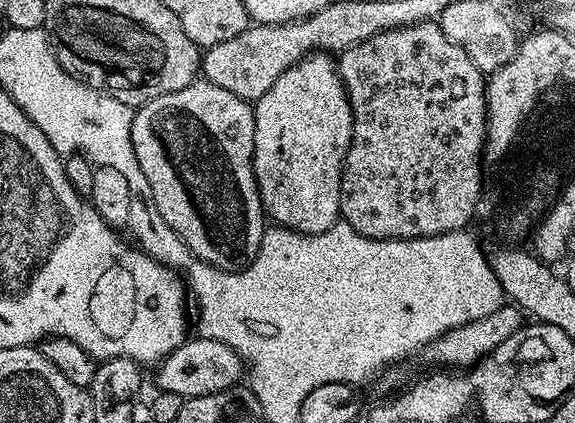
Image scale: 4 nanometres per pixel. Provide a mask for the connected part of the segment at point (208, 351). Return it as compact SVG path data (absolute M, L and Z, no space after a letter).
M196 335L195 340L192 338L184 339L182 344L172 350L169 355L163 360L160 360L157 365L159 373L155 376L156 389L159 392L168 392L169 394L177 394L184 398L192 396L204 396L210 392L220 392L226 388L234 388L240 383L239 380L245 376L245 362L235 353L229 346L225 346L225 342L217 342L210 340L204 336Z

